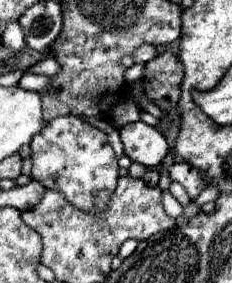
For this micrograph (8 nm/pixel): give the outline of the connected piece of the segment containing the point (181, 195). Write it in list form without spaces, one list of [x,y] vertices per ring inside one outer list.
[[[171,183],[171,187],[169,187],[169,193],[181,203],[181,205],[187,205],[187,203],[191,203],[191,197],[187,195],[187,191],[183,189],[183,185],[179,185],[179,183]]]

